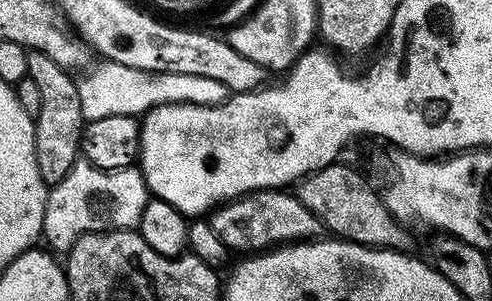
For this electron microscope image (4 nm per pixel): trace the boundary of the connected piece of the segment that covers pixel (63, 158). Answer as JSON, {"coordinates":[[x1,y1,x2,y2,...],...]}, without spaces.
{"coordinates":[[30,51,27,77,37,83,41,95,41,108,33,119,37,172,41,172,41,180,52,188,59,181,65,180,75,162,81,158,79,145,85,125,82,96,78,94,79,84,72,71,61,68,61,64,55,63,50,56,45,56,45,52]]}

